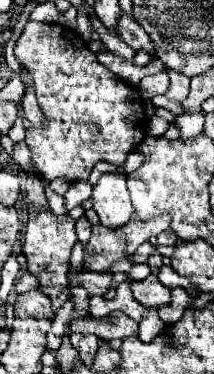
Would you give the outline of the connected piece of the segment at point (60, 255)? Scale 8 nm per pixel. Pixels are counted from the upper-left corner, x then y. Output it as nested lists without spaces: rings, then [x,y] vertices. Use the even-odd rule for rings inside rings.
[[[31,172],[27,174],[25,192],[26,202],[29,205],[29,219],[27,222],[27,232],[25,232],[25,244],[23,244],[23,254],[27,258],[27,270],[35,274],[41,282],[41,292],[51,298],[53,312],[59,310],[59,306],[69,298],[67,290],[67,268],[69,268],[69,256],[71,248],[77,240],[75,234],[75,220],[71,216],[55,216],[45,200],[45,188],[39,178],[39,174]]]

